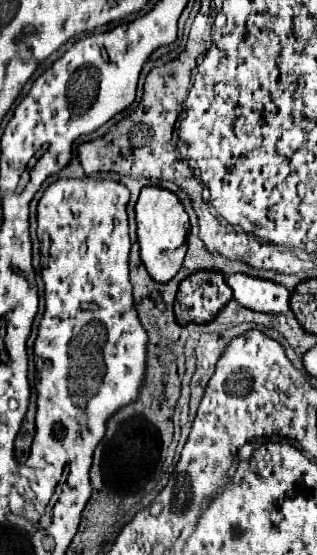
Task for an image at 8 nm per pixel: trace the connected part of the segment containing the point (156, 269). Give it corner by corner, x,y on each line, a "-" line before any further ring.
144,187
138,203
136,203
136,223
138,223
138,243
140,243
140,257
158,283
168,283
182,267
186,255
186,239
188,239
188,215
182,209
178,197
160,187

